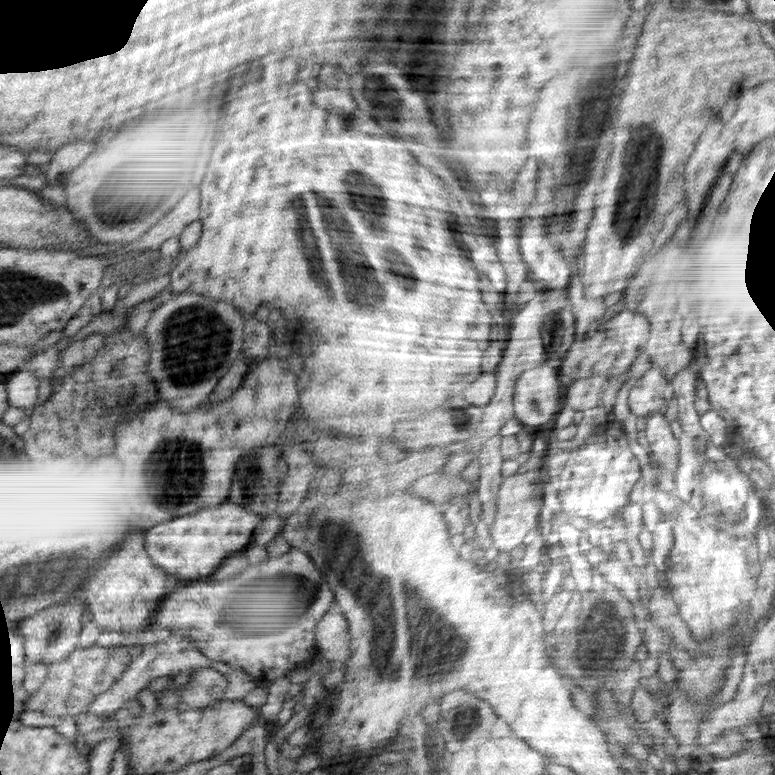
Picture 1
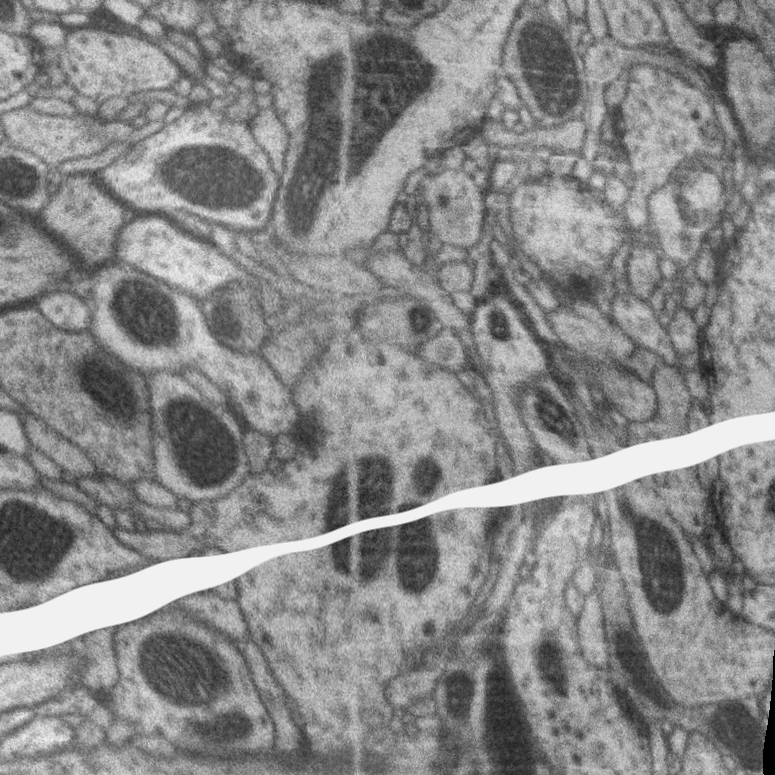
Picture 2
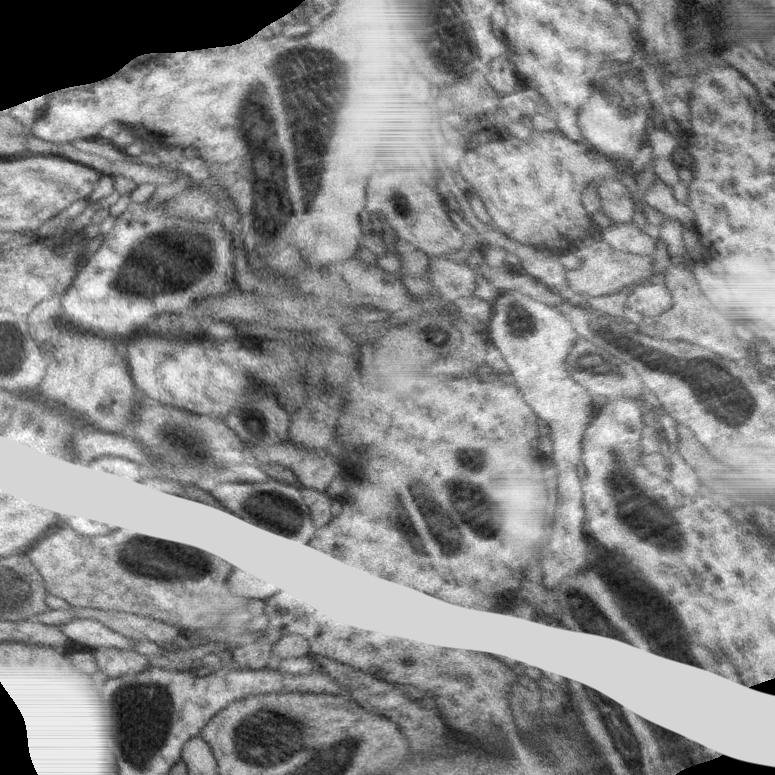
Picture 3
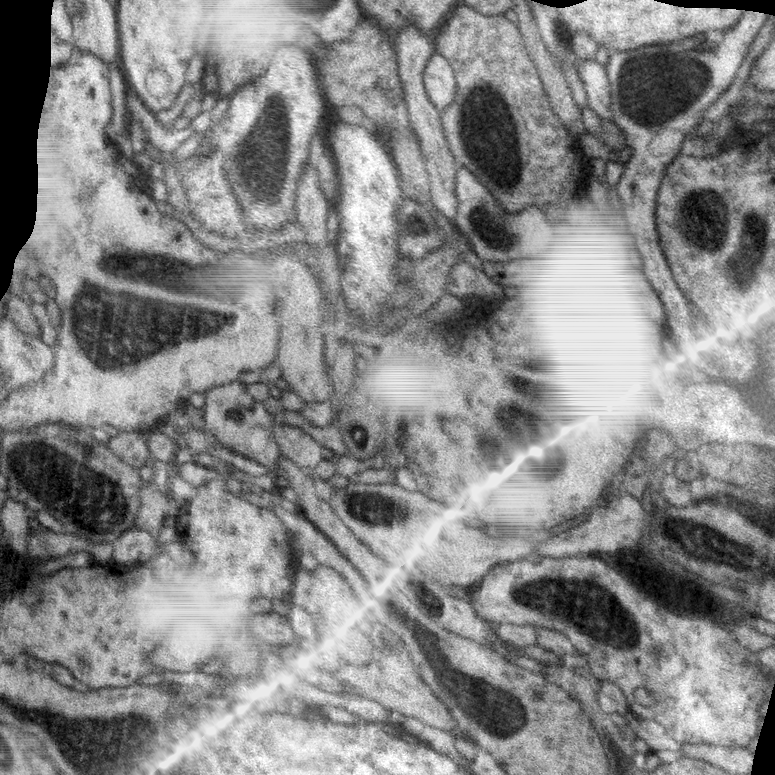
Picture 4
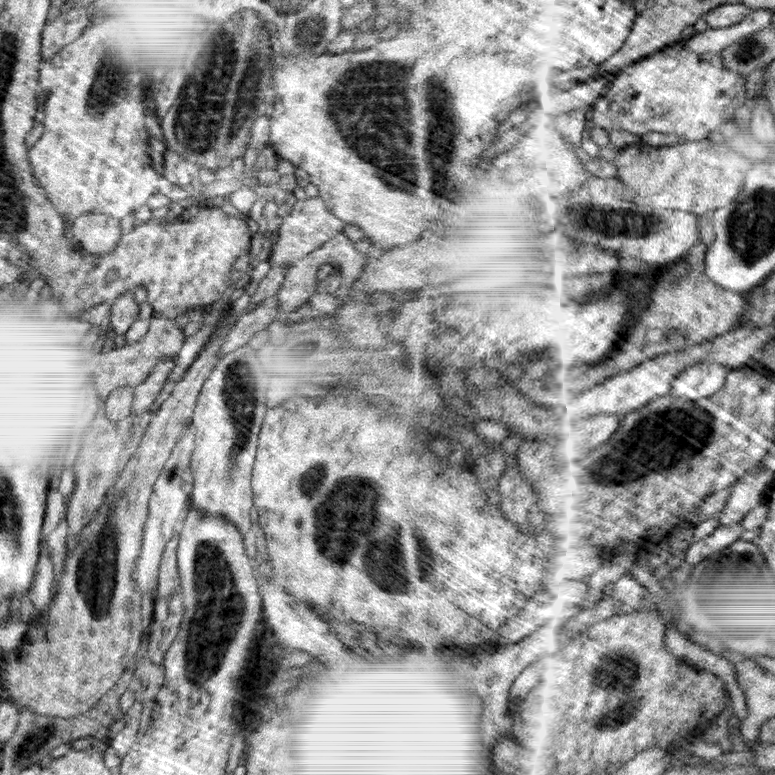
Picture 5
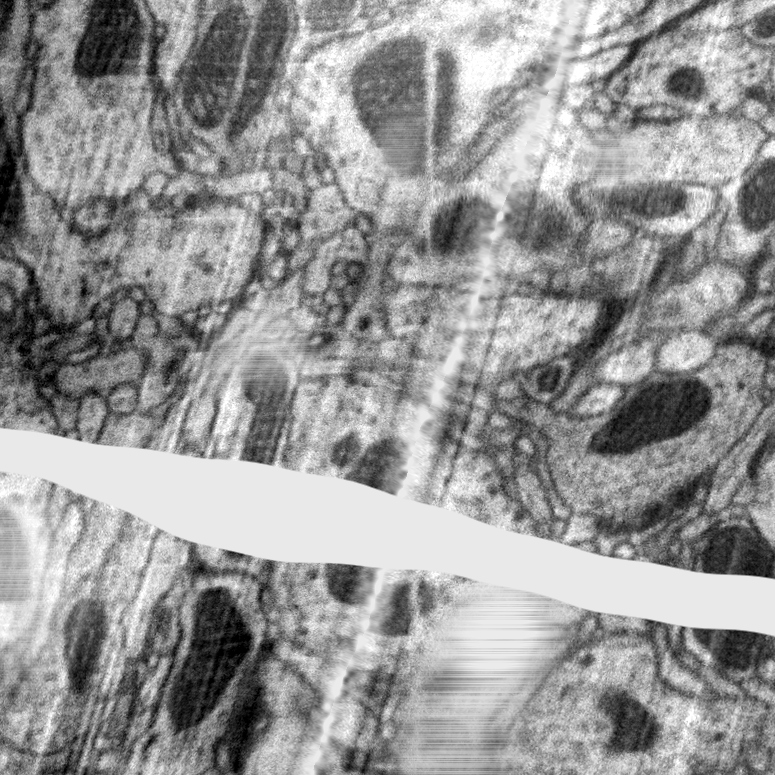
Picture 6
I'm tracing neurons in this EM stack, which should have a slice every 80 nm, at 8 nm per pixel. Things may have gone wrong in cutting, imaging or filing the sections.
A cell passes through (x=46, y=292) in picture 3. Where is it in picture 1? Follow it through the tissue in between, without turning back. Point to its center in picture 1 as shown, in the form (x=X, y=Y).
(x=71, y=684)

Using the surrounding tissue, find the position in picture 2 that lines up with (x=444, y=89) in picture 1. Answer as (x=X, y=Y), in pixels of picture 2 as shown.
(x=511, y=676)

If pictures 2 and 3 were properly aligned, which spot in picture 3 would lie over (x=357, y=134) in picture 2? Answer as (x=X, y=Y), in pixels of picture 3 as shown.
(x=299, y=156)

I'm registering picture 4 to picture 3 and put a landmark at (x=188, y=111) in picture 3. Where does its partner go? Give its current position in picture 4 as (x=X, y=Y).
(x=109, y=202)

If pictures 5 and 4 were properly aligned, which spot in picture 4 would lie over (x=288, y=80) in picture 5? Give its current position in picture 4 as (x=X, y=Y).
(x=76, y=398)

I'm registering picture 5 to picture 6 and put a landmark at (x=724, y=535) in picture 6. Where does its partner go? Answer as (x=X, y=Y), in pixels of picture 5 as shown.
(x=725, y=562)

